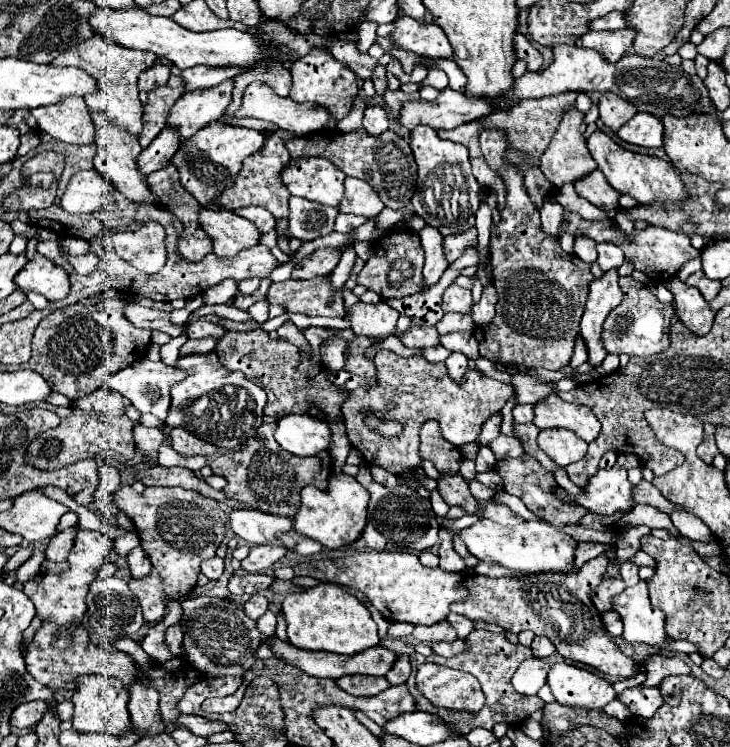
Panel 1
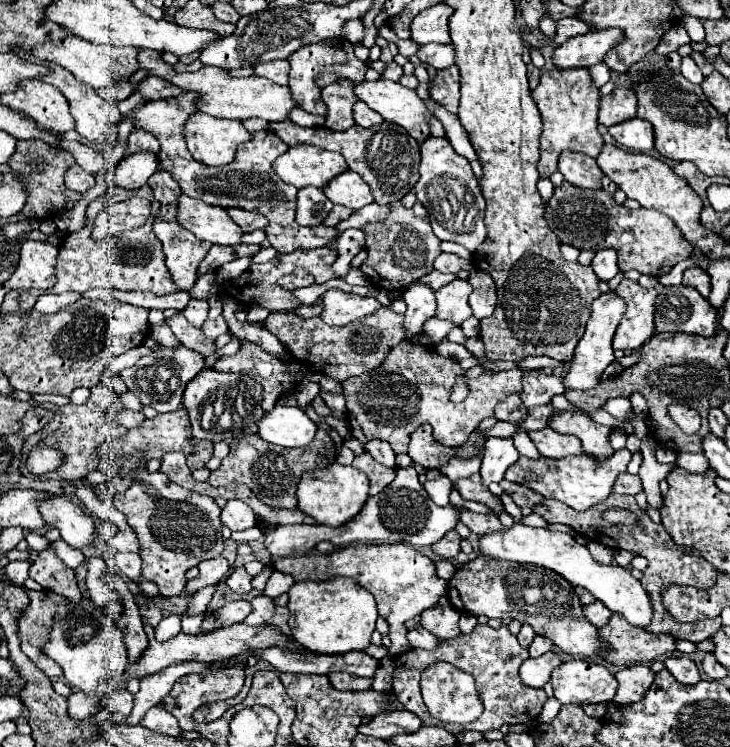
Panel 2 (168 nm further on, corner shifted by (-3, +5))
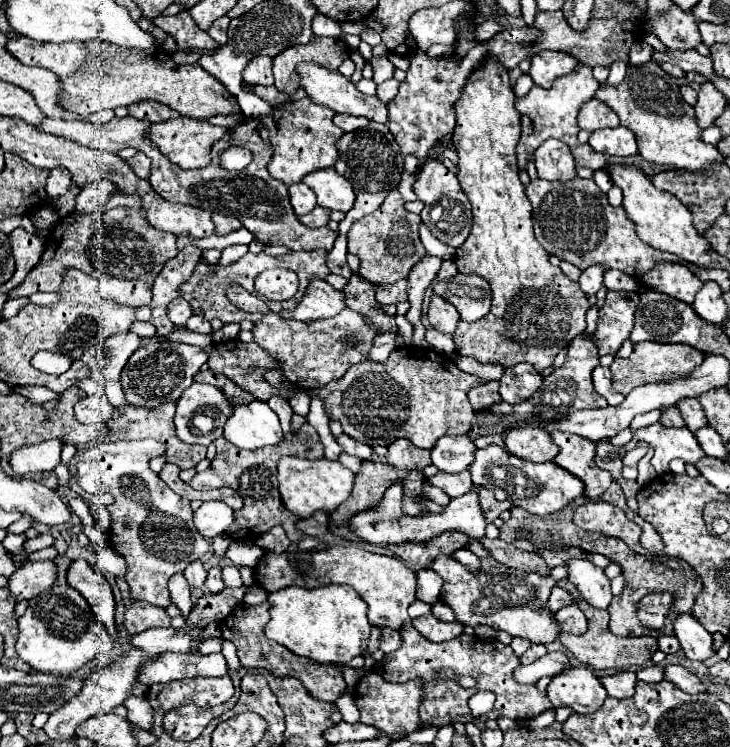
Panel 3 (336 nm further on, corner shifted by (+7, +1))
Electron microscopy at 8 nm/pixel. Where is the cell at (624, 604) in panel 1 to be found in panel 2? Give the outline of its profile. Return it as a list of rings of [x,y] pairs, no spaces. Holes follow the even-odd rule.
[[[514,524],[512,528],[504,528],[504,532],[494,532],[480,538],[480,554],[490,556],[496,560],[510,560],[520,564],[536,564],[548,570],[558,572],[564,580],[574,586],[582,586],[588,590],[598,602],[602,602],[608,610],[622,614],[632,626],[644,628],[652,618],[650,598],[644,592],[642,584],[630,574],[630,570],[610,564],[598,564],[586,546],[578,544],[570,534],[564,532],[550,532],[546,528],[530,528],[524,524]]]

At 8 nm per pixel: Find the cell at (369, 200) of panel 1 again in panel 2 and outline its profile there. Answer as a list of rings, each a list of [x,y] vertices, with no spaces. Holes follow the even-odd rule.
[[[346,170],[340,176],[336,176],[334,180],[330,180],[330,184],[324,188],[324,194],[334,204],[348,206],[352,210],[360,210],[366,204],[374,202],[368,184],[352,170]]]

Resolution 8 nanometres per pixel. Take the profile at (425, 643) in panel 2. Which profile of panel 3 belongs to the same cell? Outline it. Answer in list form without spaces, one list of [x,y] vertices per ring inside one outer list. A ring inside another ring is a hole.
[[[384,628],[382,642],[380,642],[380,650],[384,650],[386,654],[390,654],[390,652],[396,652],[400,646],[402,646],[402,636],[400,636],[400,630],[394,630],[394,628]]]

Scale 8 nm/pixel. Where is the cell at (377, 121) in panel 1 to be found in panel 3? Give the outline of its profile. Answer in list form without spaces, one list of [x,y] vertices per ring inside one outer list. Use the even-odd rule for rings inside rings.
[[[336,114],[334,116],[334,124],[340,126],[344,132],[354,132],[354,130],[366,126],[368,120],[366,118],[358,118],[358,116],[348,116],[348,114]]]

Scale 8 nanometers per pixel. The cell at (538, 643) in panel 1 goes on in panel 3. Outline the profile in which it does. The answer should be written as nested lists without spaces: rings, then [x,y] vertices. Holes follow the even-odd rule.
[[[542,644],[530,646],[530,648],[520,656],[520,662],[522,662],[522,664],[530,664],[530,662],[538,660],[540,656],[544,656],[544,654],[546,654],[546,646],[542,646]]]

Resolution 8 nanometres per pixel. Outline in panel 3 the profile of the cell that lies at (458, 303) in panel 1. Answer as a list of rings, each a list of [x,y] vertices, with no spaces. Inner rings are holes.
[[[434,294],[432,300],[430,300],[430,308],[428,308],[428,320],[430,320],[432,328],[436,328],[438,332],[454,334],[460,316],[458,316],[456,308],[448,300]]]

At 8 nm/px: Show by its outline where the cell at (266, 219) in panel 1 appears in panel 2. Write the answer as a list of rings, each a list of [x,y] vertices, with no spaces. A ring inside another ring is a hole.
[[[228,208],[228,216],[242,228],[242,232],[264,230],[266,228],[266,216],[260,216],[258,212],[248,212],[248,210],[240,210],[240,208]]]

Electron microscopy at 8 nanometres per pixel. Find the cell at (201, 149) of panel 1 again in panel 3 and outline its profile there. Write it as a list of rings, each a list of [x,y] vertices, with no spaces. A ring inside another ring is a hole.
[[[182,116],[172,118],[172,120],[164,120],[160,124],[152,124],[152,128],[150,128],[150,138],[162,150],[162,154],[168,156],[170,162],[178,164],[184,170],[206,168],[212,162],[210,152],[212,152],[214,142],[218,142],[224,134],[226,134],[226,128],[222,128],[222,126],[214,126],[204,120],[182,118]]]

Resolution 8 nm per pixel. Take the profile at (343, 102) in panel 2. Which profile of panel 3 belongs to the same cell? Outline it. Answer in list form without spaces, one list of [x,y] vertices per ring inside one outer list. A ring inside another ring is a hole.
[[[302,98],[280,104],[278,108],[274,108],[272,118],[268,116],[262,120],[270,130],[270,142],[274,146],[274,156],[268,164],[268,172],[272,174],[272,178],[290,186],[300,182],[310,172],[332,168],[336,164],[338,160],[336,140],[344,132],[332,122],[332,116],[334,116],[332,108],[316,104],[310,98]]]

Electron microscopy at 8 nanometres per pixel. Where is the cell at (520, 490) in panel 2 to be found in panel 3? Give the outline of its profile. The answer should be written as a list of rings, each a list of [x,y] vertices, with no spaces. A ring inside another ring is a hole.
[[[480,488],[480,506],[484,508],[484,516],[488,522],[494,522],[504,510],[510,510],[512,508],[512,502],[504,500],[496,500],[492,492],[488,492],[488,488]]]

